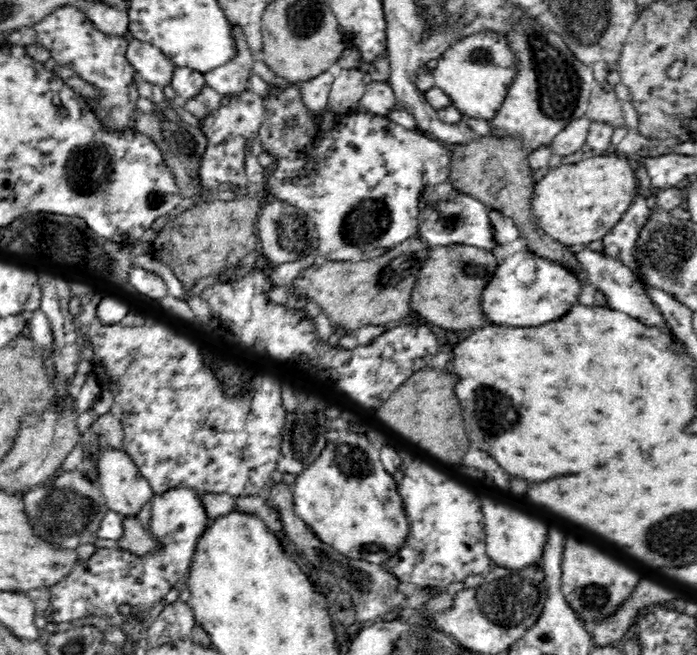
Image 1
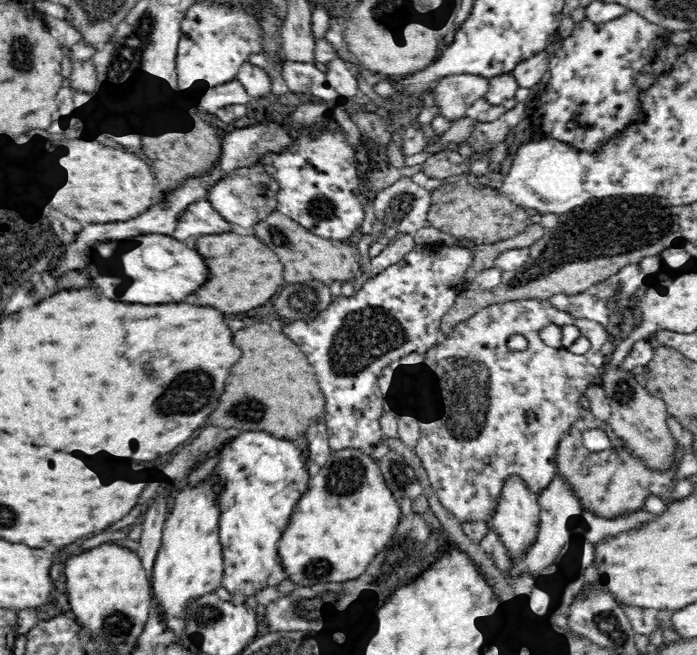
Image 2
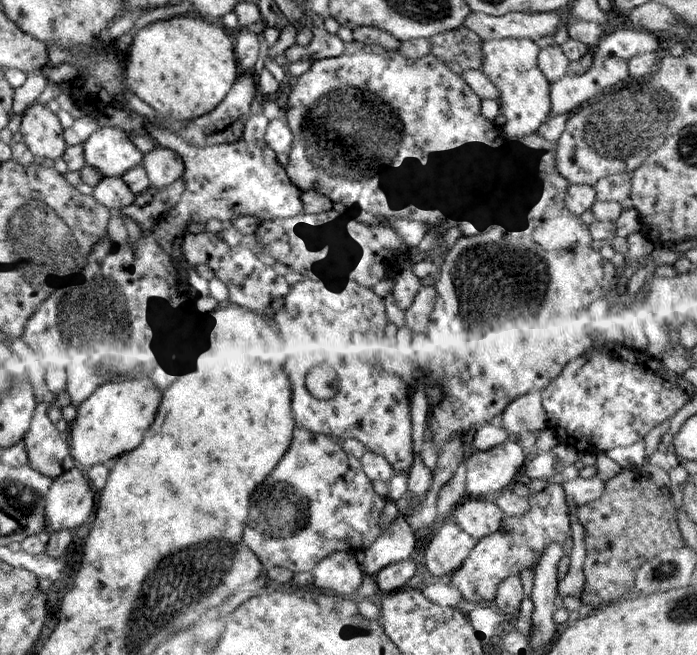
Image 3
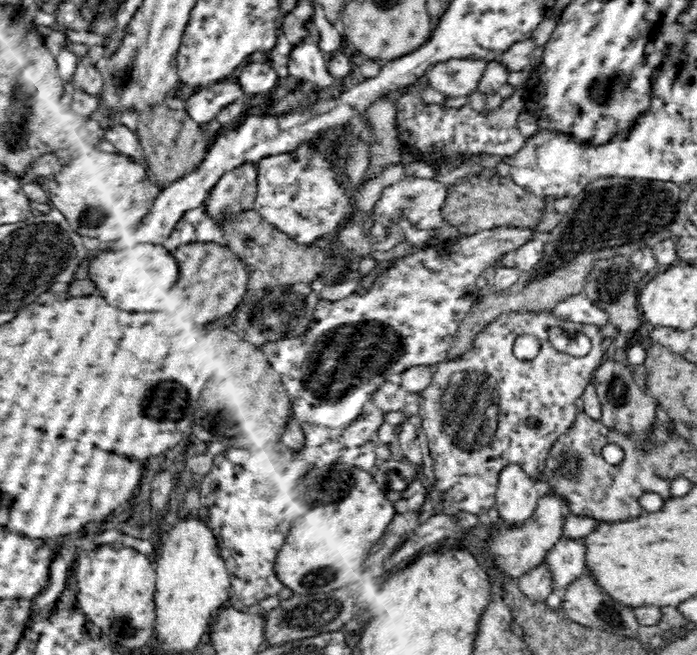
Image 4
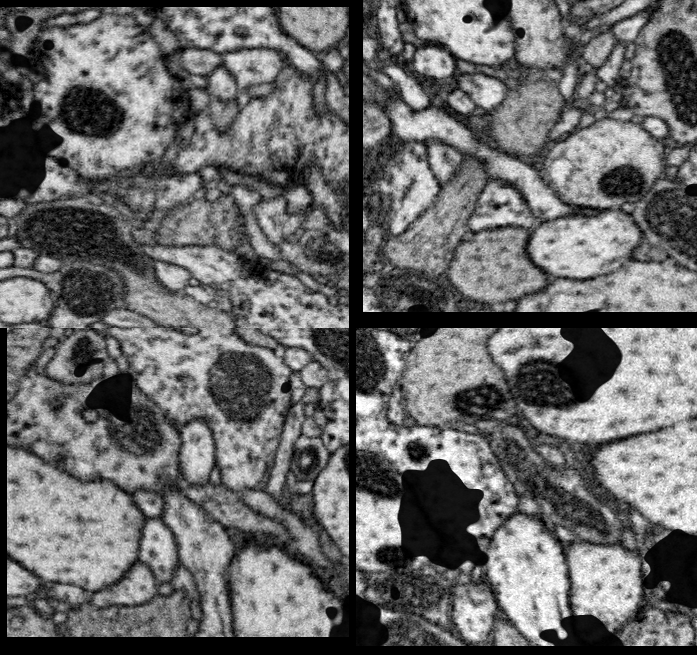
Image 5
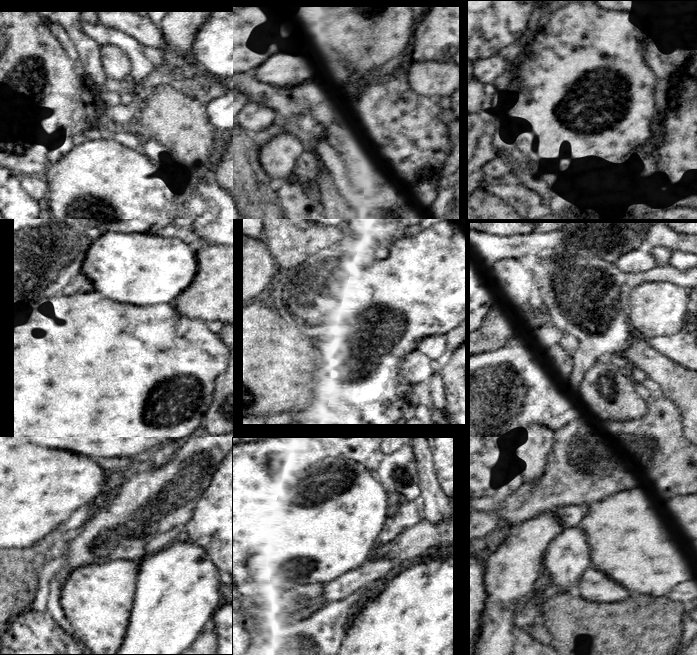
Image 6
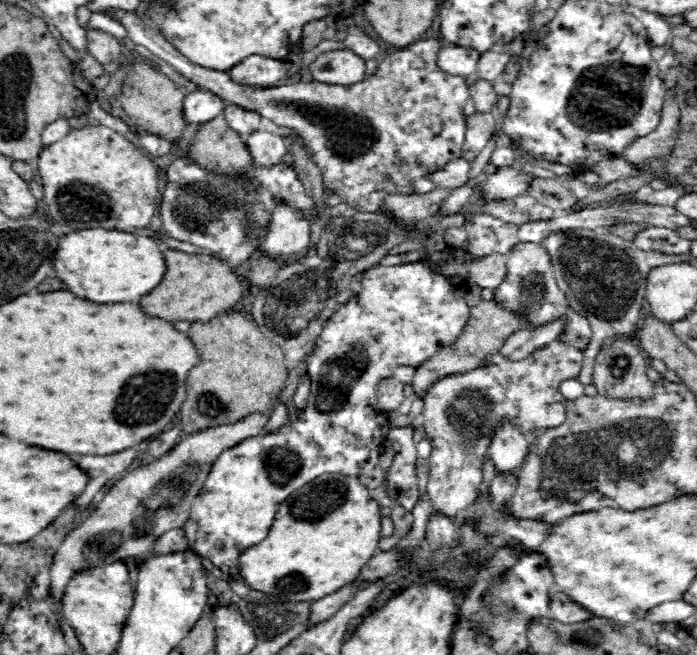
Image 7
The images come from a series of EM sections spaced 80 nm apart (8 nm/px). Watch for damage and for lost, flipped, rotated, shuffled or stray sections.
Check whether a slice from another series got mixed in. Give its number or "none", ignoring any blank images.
3

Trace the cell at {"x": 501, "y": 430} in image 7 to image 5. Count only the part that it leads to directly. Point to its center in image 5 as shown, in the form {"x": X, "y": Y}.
{"x": 197, "y": 457}

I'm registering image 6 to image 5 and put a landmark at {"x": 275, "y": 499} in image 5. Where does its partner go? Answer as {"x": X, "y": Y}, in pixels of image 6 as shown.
{"x": 433, "y": 509}

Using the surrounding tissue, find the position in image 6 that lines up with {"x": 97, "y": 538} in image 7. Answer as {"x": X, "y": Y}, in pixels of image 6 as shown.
{"x": 99, "y": 540}

